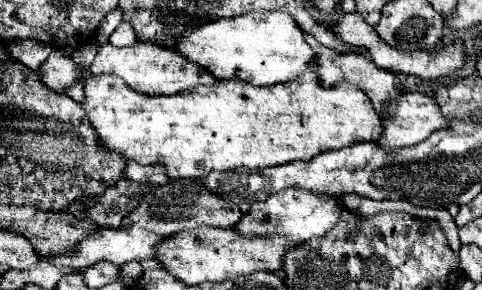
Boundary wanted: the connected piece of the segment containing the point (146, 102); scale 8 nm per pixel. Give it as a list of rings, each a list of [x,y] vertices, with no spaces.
[[[304,74],[296,80],[284,82],[284,84],[276,84],[270,88],[262,88],[262,86],[254,86],[250,82],[240,82],[240,80],[216,80],[210,88],[208,94],[200,94],[200,92],[180,92],[180,94],[172,94],[172,96],[146,96],[146,94],[136,94],[134,90],[128,90],[128,86],[124,86],[124,82],[120,82],[118,76],[88,76],[84,80],[84,108],[86,114],[92,122],[92,126],[96,128],[100,140],[110,148],[110,150],[118,150],[122,152],[126,158],[134,158],[140,164],[164,164],[168,168],[168,176],[170,178],[200,178],[202,174],[210,172],[210,170],[218,170],[218,172],[226,172],[226,170],[234,170],[234,168],[248,168],[248,170],[262,170],[268,166],[280,166],[280,164],[288,164],[294,160],[312,160],[316,154],[326,152],[326,150],[334,150],[334,148],[344,148],[344,146],[352,146],[356,142],[364,142],[364,140],[376,140],[380,138],[380,134],[384,132],[382,126],[382,118],[376,114],[372,102],[368,100],[368,96],[362,90],[356,90],[356,86],[348,86],[348,82],[344,86],[332,86],[332,88],[324,88],[318,84],[316,74]]]

